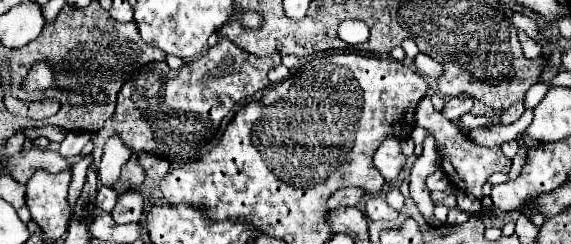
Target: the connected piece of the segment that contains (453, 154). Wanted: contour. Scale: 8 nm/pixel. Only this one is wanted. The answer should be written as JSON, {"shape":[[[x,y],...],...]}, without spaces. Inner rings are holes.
{"shape":[[[423,97],[417,105],[417,111],[415,111],[415,123],[425,127],[425,129],[431,129],[431,133],[435,135],[437,139],[437,151],[441,155],[441,169],[447,173],[447,177],[451,179],[451,183],[461,189],[461,191],[467,191],[467,193],[473,193],[475,197],[483,197],[483,185],[487,181],[489,175],[501,171],[501,173],[507,173],[509,171],[509,159],[503,155],[503,151],[499,147],[481,147],[481,145],[475,145],[471,139],[459,135],[457,127],[447,121],[447,119],[441,119],[443,115],[439,111],[435,111],[433,103],[429,97]]]}

